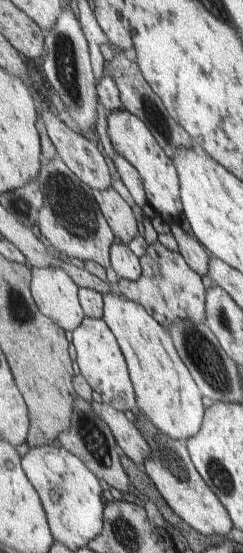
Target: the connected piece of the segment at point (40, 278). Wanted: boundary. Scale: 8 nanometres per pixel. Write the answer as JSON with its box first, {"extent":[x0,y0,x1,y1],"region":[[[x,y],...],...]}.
{"extent":[31,266,85,333],"region":[[[33,266],[31,292],[41,312],[72,333],[85,320],[78,284],[64,268]]]}

